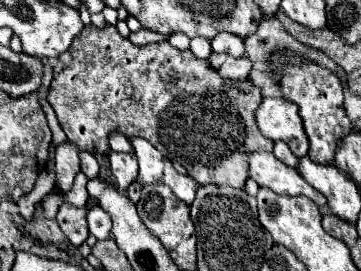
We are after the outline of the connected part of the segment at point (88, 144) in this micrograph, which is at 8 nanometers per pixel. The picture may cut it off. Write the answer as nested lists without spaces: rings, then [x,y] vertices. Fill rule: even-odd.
[[[94,24],[84,26],[84,30],[80,32],[80,36],[76,36],[70,44],[70,48],[58,56],[58,62],[54,66],[54,78],[48,90],[48,102],[52,104],[52,108],[56,110],[58,122],[62,126],[62,130],[68,136],[68,144],[62,144],[56,148],[56,186],[62,192],[68,192],[72,188],[72,182],[76,178],[76,174],[80,172],[80,158],[78,158],[78,150],[88,150],[96,156],[104,156],[110,148],[108,148],[108,136],[110,132],[122,132],[124,136],[132,138],[132,136],[140,136],[144,140],[148,140],[152,146],[156,146],[164,156],[168,156],[168,160],[182,164],[182,168],[188,172],[188,176],[192,176],[198,184],[216,184],[216,186],[232,186],[232,188],[244,188],[244,182],[248,178],[248,156],[256,150],[266,150],[272,152],[272,140],[268,140],[266,136],[260,134],[258,126],[256,126],[256,108],[262,102],[262,90],[258,86],[254,86],[250,80],[228,80],[222,78],[206,60],[198,60],[190,50],[178,50],[174,46],[170,46],[168,42],[158,42],[158,44],[146,44],[146,46],[136,46],[132,44],[128,38],[120,36],[120,32],[116,30],[116,26],[106,24],[104,28],[96,28]]]

